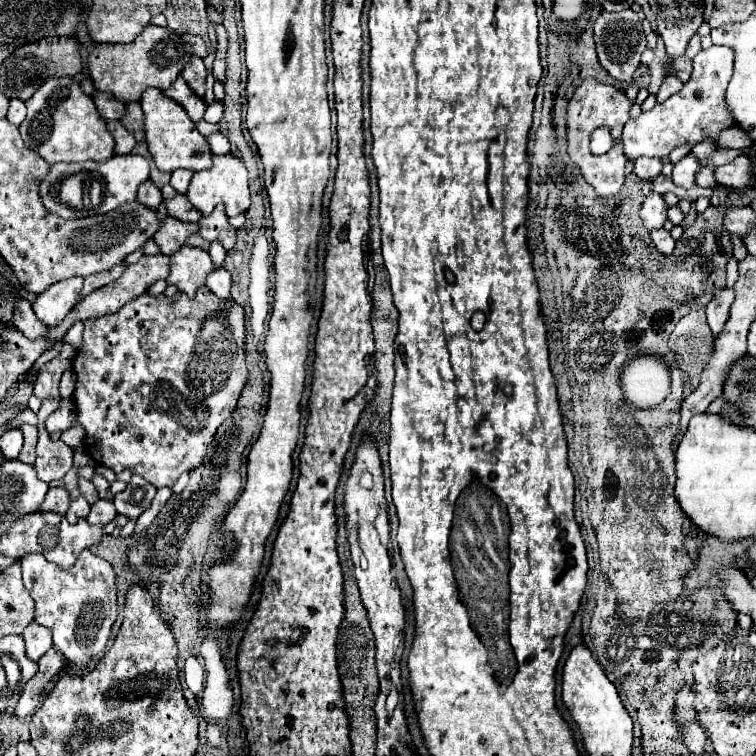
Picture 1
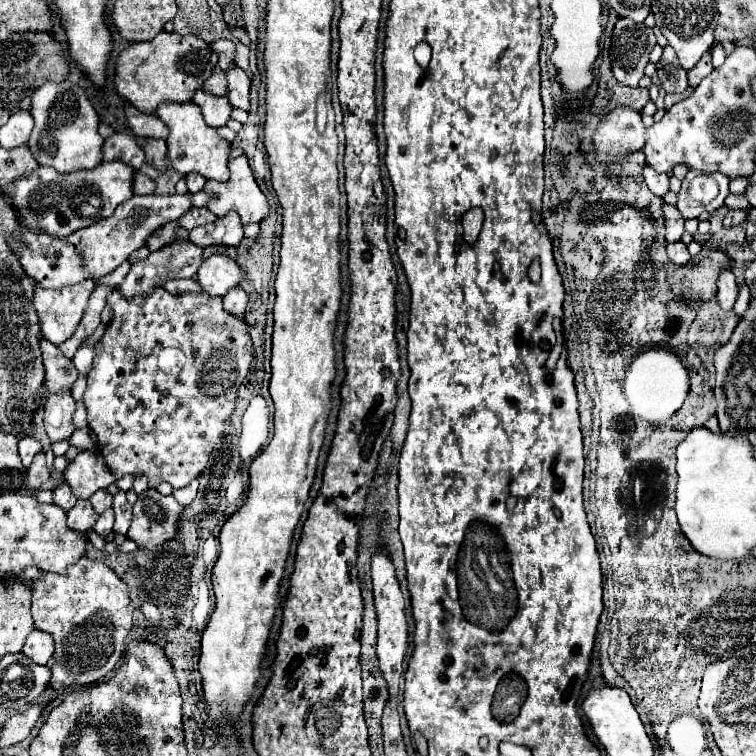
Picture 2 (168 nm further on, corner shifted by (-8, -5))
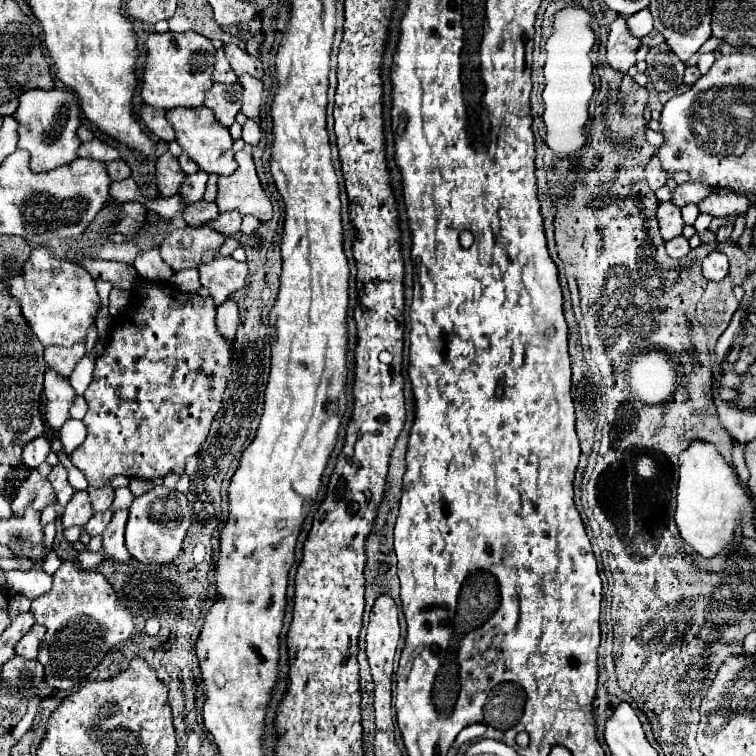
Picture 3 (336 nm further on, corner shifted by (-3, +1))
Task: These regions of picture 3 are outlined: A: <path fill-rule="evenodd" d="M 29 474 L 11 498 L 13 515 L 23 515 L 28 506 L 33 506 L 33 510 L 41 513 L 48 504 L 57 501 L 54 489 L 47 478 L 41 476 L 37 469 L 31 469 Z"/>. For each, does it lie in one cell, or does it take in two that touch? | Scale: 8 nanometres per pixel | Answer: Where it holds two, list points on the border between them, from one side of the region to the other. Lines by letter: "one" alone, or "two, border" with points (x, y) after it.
A: one

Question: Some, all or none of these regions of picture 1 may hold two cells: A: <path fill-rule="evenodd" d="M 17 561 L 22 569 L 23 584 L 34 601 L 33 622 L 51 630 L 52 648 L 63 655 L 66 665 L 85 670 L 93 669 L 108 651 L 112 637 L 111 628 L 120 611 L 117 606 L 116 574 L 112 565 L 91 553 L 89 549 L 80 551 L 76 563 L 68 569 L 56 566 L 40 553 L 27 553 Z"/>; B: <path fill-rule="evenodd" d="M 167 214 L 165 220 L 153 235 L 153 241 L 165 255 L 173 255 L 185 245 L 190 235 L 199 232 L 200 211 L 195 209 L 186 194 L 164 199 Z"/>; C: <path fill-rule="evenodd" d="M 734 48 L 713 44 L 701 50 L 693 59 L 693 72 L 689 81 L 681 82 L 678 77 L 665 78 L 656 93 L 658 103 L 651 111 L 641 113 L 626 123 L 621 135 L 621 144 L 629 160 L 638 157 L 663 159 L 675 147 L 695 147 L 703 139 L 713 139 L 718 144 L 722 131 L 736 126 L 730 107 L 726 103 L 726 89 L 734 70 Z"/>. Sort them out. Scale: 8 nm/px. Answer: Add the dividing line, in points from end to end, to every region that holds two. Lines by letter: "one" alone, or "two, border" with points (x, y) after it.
A: one
B: two, border (169, 216), (183, 221), (197, 223)
C: two, border (683, 84), (681, 88), (663, 102), (658, 102)

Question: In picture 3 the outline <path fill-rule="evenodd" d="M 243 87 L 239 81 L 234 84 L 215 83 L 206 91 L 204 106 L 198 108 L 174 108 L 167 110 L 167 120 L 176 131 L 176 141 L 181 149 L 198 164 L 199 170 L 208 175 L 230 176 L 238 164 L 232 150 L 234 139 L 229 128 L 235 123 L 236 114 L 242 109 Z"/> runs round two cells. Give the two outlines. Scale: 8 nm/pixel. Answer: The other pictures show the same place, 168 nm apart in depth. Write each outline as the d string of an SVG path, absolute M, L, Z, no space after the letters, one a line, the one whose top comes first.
M239 81L234 84L215 83L206 91L204 106L212 110L216 120L230 128L235 123L236 114L242 109L243 87Z
M208 107L174 108L167 110L167 120L176 131L176 141L181 149L198 164L199 170L204 170L208 175L230 176L238 164L235 152L232 150L234 139L226 126L220 124Z

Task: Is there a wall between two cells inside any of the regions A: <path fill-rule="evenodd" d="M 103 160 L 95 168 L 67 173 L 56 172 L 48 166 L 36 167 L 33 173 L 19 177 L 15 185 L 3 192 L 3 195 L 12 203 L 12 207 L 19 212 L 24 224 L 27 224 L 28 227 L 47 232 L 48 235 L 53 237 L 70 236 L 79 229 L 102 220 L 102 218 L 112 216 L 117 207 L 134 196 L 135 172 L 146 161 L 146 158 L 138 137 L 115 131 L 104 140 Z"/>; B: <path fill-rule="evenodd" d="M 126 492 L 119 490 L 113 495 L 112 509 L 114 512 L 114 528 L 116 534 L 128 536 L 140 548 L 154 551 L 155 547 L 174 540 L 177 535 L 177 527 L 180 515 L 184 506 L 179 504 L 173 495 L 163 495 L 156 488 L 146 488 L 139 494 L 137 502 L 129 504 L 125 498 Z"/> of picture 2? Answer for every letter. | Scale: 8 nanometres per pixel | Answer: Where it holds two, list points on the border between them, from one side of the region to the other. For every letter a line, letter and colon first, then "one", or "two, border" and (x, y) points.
A: two, border (104, 161), (119, 159), (124, 163), (128, 163), (135, 171)
B: two, border (132, 506), (131, 519), (126, 534)

